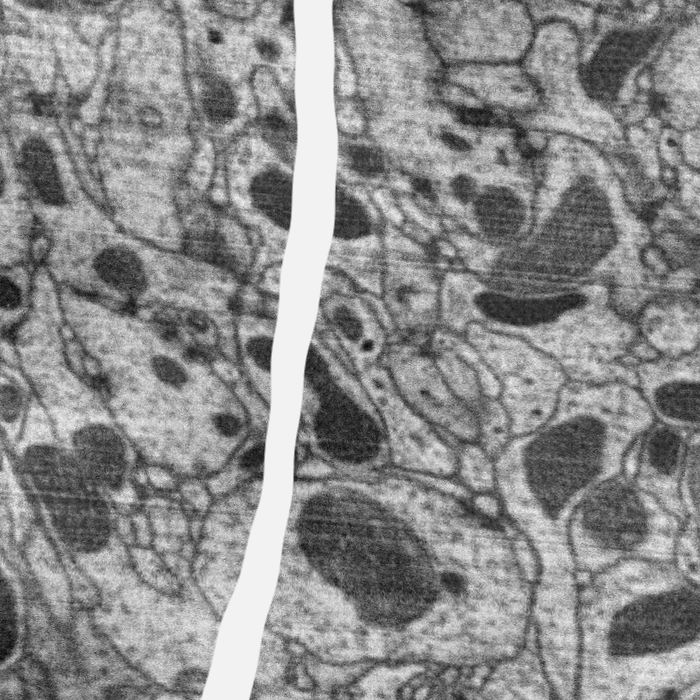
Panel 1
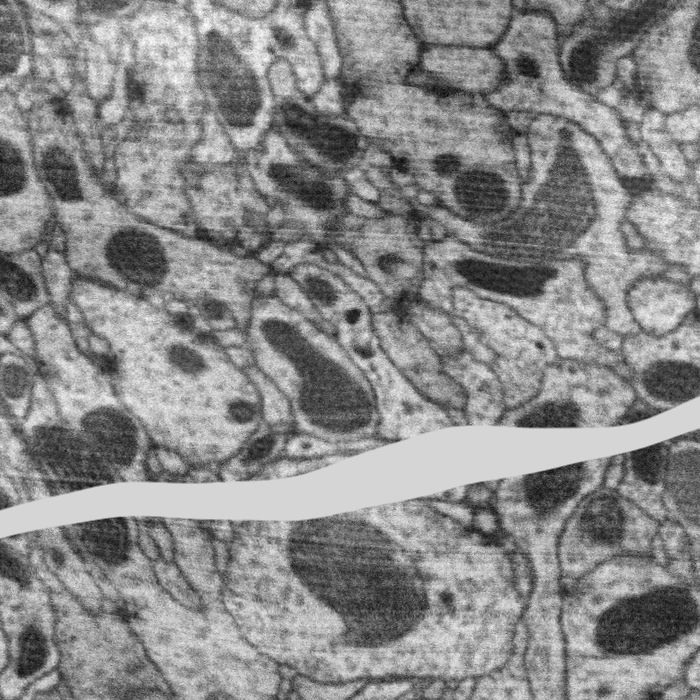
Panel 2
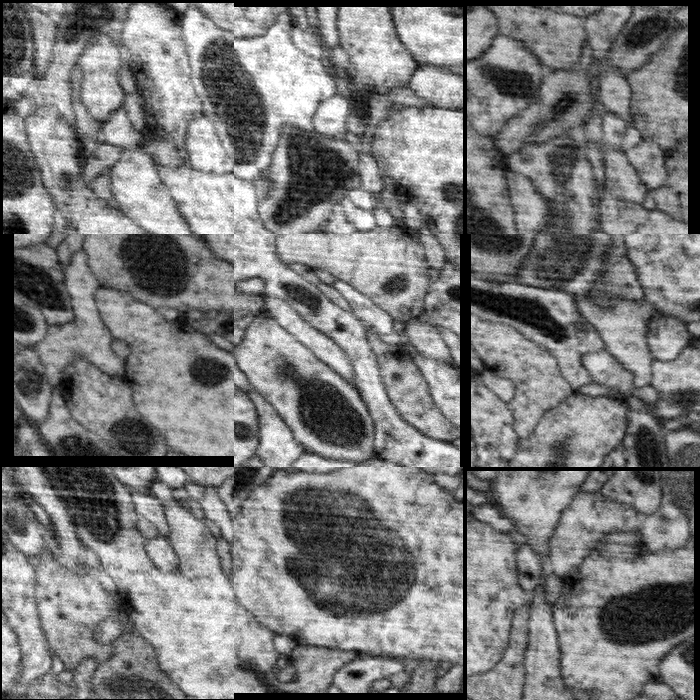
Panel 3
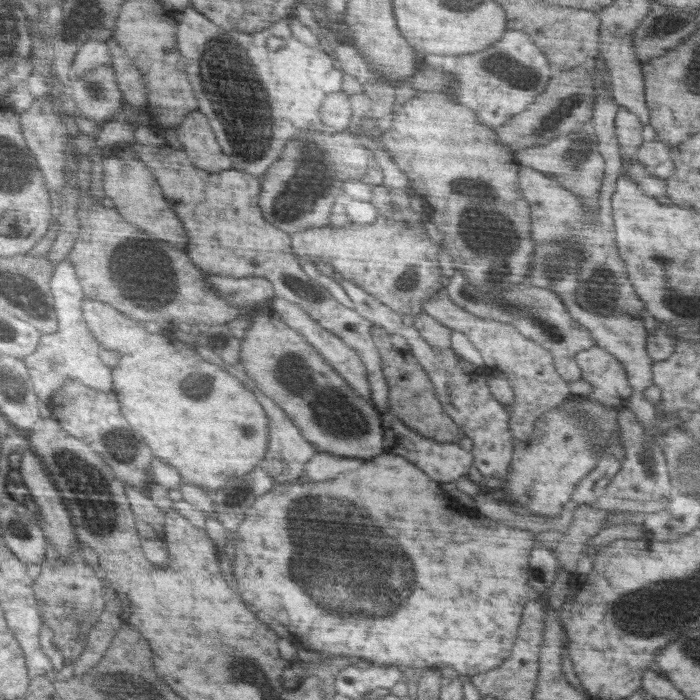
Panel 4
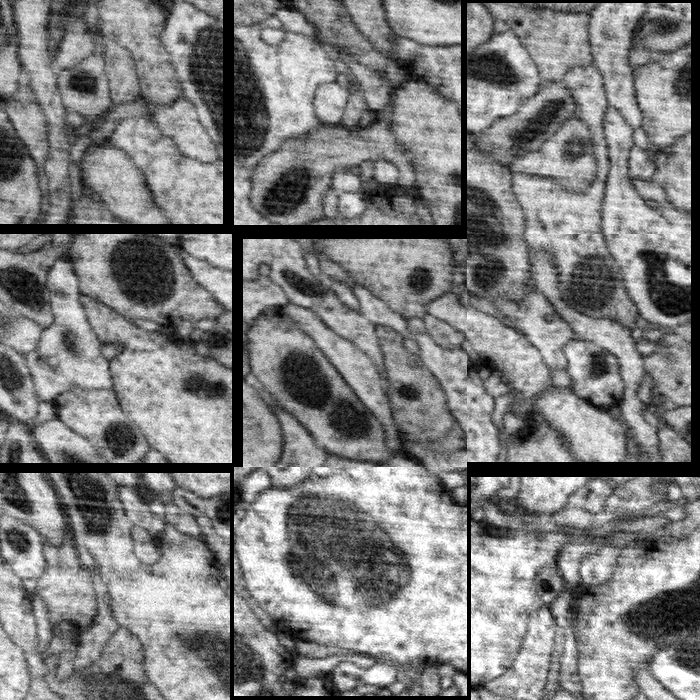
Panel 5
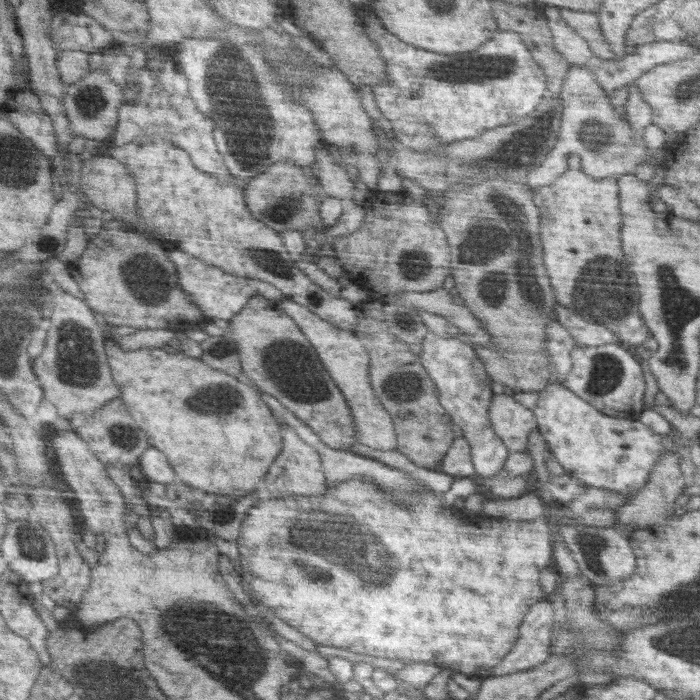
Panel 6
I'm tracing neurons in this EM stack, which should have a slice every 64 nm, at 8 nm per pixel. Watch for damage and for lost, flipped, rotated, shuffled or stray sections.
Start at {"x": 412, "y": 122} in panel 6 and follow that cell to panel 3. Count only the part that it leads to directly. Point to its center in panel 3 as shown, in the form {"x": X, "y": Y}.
{"x": 502, "y": 84}

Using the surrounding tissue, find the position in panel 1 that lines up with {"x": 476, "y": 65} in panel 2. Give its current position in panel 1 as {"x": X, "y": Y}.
{"x": 495, "y": 81}

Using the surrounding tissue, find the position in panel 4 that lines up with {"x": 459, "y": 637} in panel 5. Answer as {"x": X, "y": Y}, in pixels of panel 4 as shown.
{"x": 459, "y": 641}

